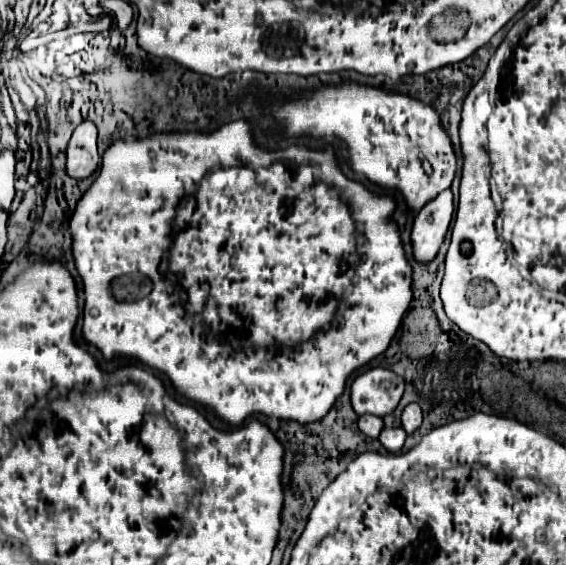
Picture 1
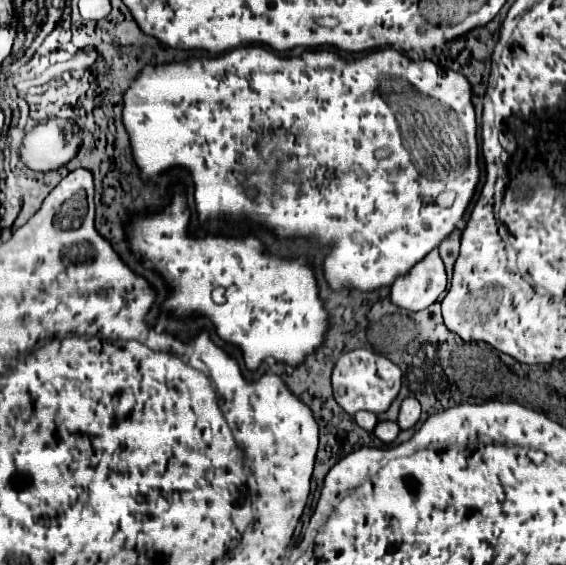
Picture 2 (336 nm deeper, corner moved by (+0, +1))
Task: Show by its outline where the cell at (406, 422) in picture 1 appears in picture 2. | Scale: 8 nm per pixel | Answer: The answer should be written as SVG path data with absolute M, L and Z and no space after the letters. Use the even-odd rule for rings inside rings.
M404 398L402 408L400 408L400 416L398 416L398 426L402 430L412 428L421 416L421 405L416 398Z

